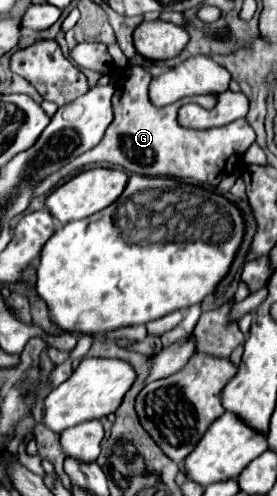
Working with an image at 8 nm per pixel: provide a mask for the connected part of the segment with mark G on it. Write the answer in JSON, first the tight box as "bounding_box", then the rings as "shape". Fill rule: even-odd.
{"bounding_box":[34,66,256,196],"shape":[[[128,66],[120,72],[120,78],[116,82],[116,92],[112,96],[112,108],[114,108],[114,120],[106,128],[104,138],[98,146],[88,150],[86,154],[78,156],[64,168],[60,168],[56,174],[48,176],[44,182],[40,182],[34,188],[34,196],[42,196],[52,192],[60,182],[74,176],[82,168],[94,166],[94,164],[112,164],[120,166],[128,172],[142,174],[142,176],[176,176],[176,178],[192,178],[200,184],[218,186],[224,176],[234,170],[234,166],[240,164],[242,156],[250,148],[250,144],[256,140],[256,134],[252,126],[246,122],[246,118],[240,118],[228,126],[222,128],[210,128],[210,130],[192,130],[182,128],[176,120],[178,108],[182,104],[194,102],[202,108],[210,110],[216,104],[216,96],[194,96],[186,100],[178,100],[178,104],[170,104],[166,108],[158,108],[150,104],[148,98],[148,86],[150,86],[152,74],[144,70],[142,66]]]}

